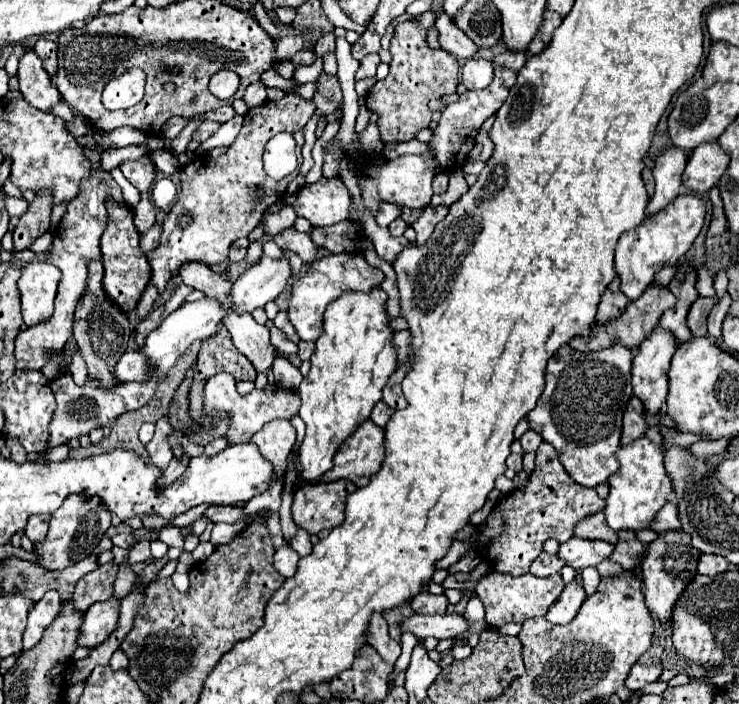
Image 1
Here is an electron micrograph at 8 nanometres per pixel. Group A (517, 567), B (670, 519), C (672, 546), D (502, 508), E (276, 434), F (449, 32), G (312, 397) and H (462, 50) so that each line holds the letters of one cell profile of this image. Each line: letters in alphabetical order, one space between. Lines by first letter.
A D
B
C
E
F H
G

